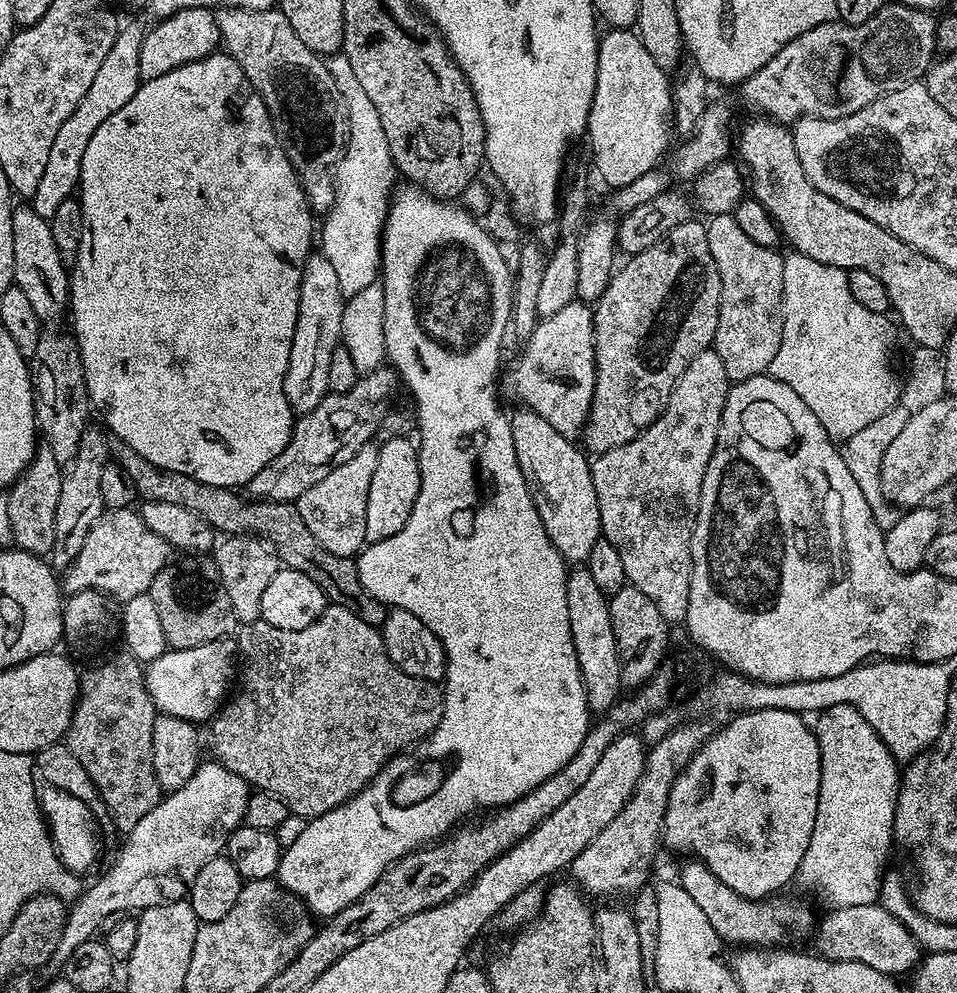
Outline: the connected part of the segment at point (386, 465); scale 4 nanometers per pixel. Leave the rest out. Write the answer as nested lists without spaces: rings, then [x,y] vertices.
[[[392,436],[379,445],[378,467],[370,481],[370,494],[366,497],[366,541],[377,544],[402,530],[406,518],[414,510],[420,489],[420,453],[417,445],[404,436]]]

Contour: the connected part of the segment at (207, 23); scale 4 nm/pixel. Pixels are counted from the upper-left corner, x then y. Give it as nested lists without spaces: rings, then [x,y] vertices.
[[[183,8],[157,19],[155,23],[152,29],[149,27],[144,33],[138,58],[141,81],[162,78],[162,74],[170,74],[170,70],[178,70],[178,66],[198,62],[221,47],[220,27],[216,21],[216,12],[211,8]]]

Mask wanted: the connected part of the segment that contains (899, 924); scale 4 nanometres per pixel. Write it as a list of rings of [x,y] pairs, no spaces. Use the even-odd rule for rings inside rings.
[[[880,903],[862,906],[833,907],[824,921],[819,921],[814,932],[815,951],[825,960],[862,962],[887,976],[899,977],[900,972],[911,973],[922,959],[919,942],[912,937],[912,931],[890,910]]]

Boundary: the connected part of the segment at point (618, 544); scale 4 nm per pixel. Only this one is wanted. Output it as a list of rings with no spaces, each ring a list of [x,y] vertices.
[[[709,350],[698,354],[694,358],[694,362],[690,362],[690,366],[686,366],[686,370],[683,374],[676,379],[674,390],[668,393],[664,410],[660,413],[659,418],[657,418],[638,438],[634,438],[630,442],[626,442],[622,446],[618,446],[609,452],[601,452],[591,461],[592,477],[594,478],[594,494],[598,494],[600,531],[603,539],[610,541],[614,546],[614,550],[618,550],[618,554],[622,557],[622,566],[626,569],[628,584],[631,585],[631,587],[642,590],[642,594],[646,594],[646,598],[650,598],[650,602],[654,602],[654,606],[658,606],[658,614],[662,614],[662,618],[669,622],[675,622],[675,620],[677,620],[677,622],[683,622],[686,618],[686,610],[690,606],[692,531],[696,525],[696,515],[698,514],[698,506],[702,498],[702,482],[706,474],[706,466],[710,462],[710,458],[716,449],[720,419],[722,418],[722,410],[726,406],[729,387],[730,381],[726,374],[726,362],[722,362],[722,358],[718,358],[716,351]]]

